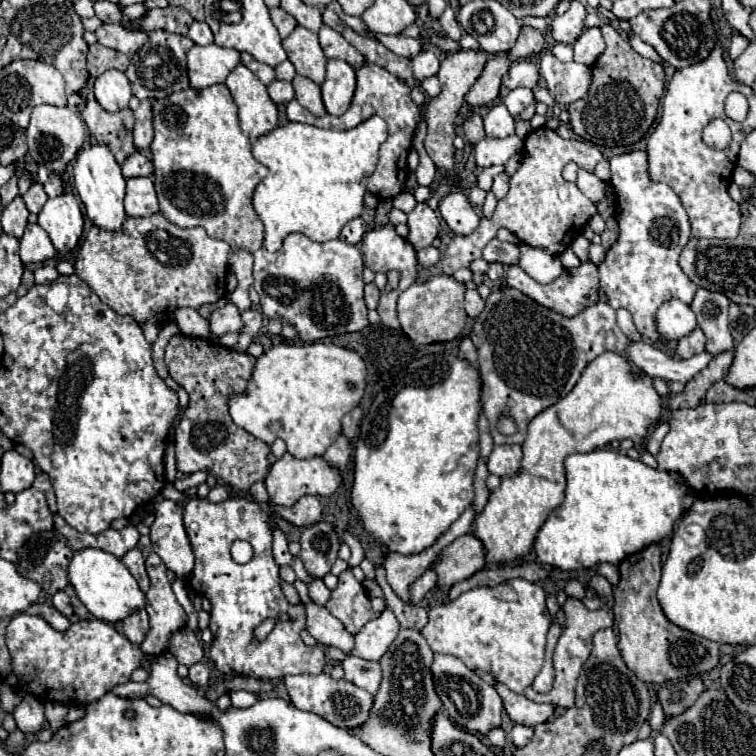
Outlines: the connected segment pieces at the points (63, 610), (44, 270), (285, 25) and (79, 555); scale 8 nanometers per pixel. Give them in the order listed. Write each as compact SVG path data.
M56 592L54 598L52 598L52 604L54 604L54 608L56 608L60 614L64 614L66 618L72 618L72 616L74 616L72 606L70 606L70 598L68 598L64 592Z
M42 266L42 268L38 268L38 270L34 272L34 276L36 276L36 284L50 286L60 274L58 274L58 270L56 270L54 266Z
M272 8L270 16L272 16L272 22L274 22L274 26L276 26L276 30L278 30L278 34L282 38L286 38L298 26L298 22L294 20L294 16L290 16L288 12L284 12L282 8Z
M82 548L74 552L68 564L68 580L74 586L78 598L84 606L104 622L120 622L136 610L146 608L146 596L138 588L138 582L128 572L128 568L114 556L98 548Z

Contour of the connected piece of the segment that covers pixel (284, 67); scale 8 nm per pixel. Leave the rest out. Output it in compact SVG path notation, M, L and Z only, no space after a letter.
M290 60L280 62L274 70L276 70L276 78L278 78L278 80L286 80L286 82L290 82L290 80L294 78L294 74L296 74L296 70L294 70L294 66L292 66Z

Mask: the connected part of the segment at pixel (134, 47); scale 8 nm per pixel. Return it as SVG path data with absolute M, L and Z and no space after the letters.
M102 24L96 30L96 38L102 46L114 48L126 56L134 56L148 40L146 32L130 32L122 24Z

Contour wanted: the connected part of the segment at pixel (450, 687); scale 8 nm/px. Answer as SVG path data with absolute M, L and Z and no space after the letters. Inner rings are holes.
M434 654L432 674L434 674L434 686L438 688L438 696L444 704L444 710L448 712L450 720L458 728L468 732L488 734L492 728L498 728L502 724L502 698L480 676L468 670L462 664L462 660L450 654Z

